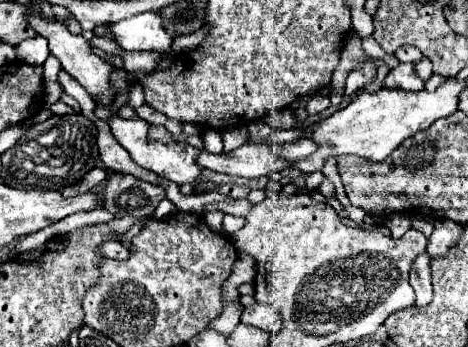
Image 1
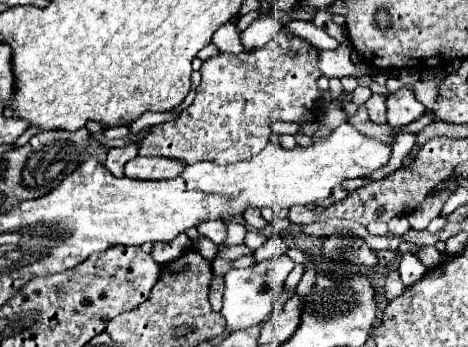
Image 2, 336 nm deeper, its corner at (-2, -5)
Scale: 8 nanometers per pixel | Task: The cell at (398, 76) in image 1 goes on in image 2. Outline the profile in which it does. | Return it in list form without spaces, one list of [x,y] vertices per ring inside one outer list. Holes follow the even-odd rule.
[[[418,70],[400,72],[402,88],[398,88],[386,100],[386,120],[390,126],[406,126],[426,114],[426,108],[416,100],[414,88],[412,88],[418,80],[420,80]]]

